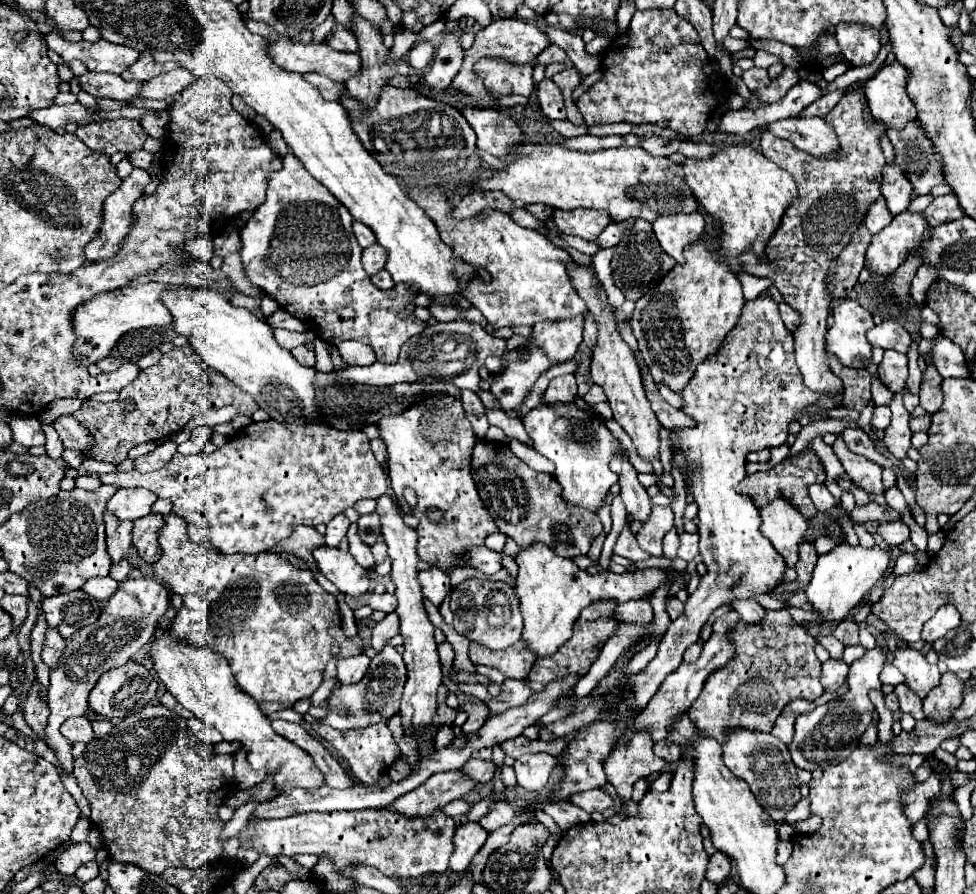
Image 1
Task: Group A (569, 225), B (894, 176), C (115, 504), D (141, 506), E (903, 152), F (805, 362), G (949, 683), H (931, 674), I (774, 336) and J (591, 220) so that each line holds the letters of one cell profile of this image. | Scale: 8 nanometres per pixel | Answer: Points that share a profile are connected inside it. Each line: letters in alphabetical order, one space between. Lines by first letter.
A J
B
C D
E
F
G
H
I

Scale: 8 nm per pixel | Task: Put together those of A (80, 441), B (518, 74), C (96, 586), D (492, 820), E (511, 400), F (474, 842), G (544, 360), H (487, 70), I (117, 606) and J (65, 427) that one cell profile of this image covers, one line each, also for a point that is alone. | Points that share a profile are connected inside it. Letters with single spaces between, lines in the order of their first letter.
A J
B H
C
D
E G
F
I

